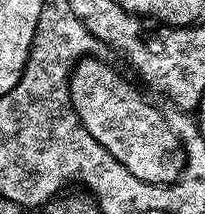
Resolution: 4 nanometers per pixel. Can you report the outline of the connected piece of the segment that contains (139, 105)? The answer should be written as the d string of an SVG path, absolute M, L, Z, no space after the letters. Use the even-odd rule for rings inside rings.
M98 58L78 60L69 75L69 93L87 134L127 166L135 178L148 184L174 184L185 171L185 145L169 127L166 113L160 112L129 80Z

